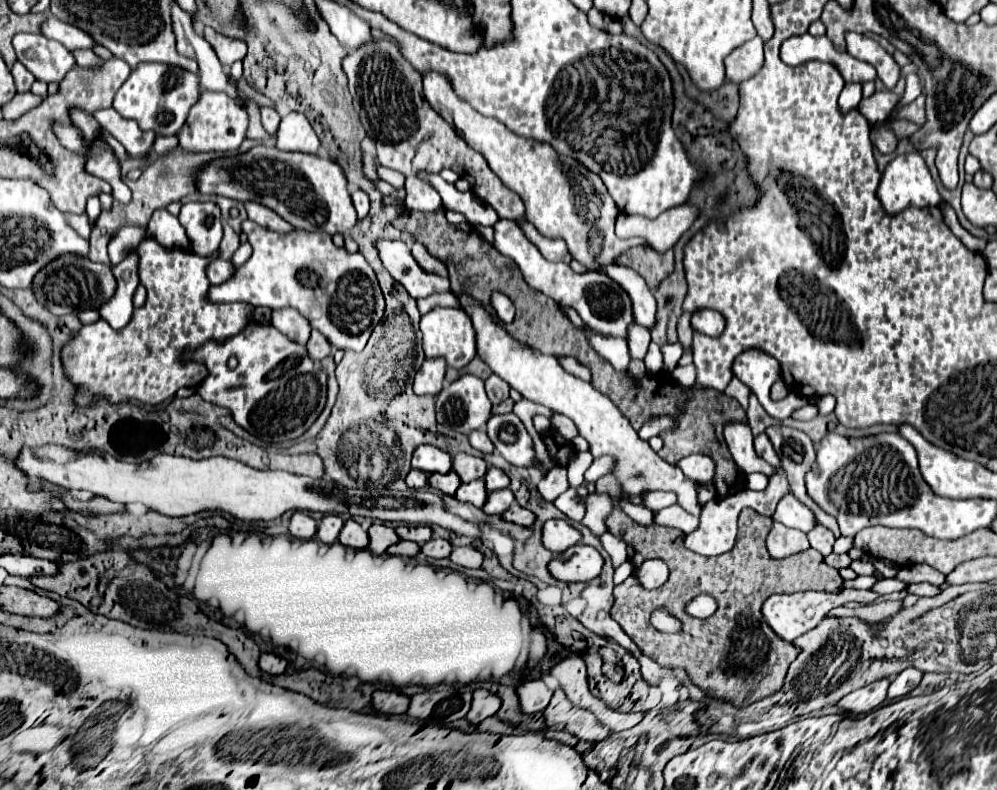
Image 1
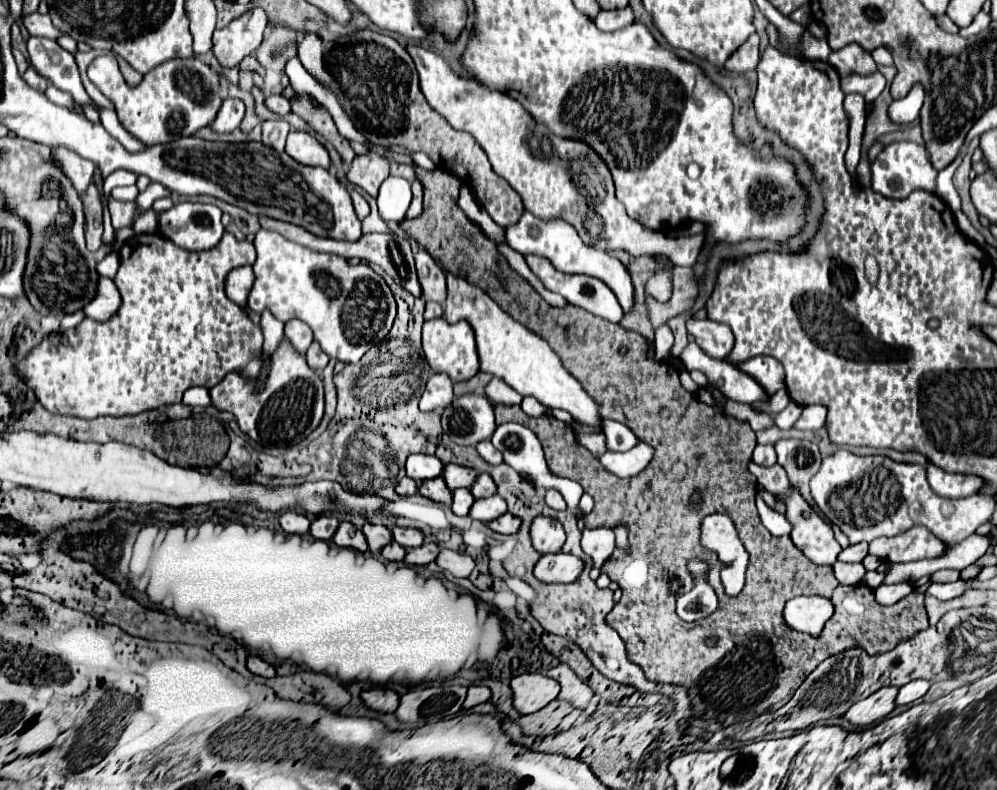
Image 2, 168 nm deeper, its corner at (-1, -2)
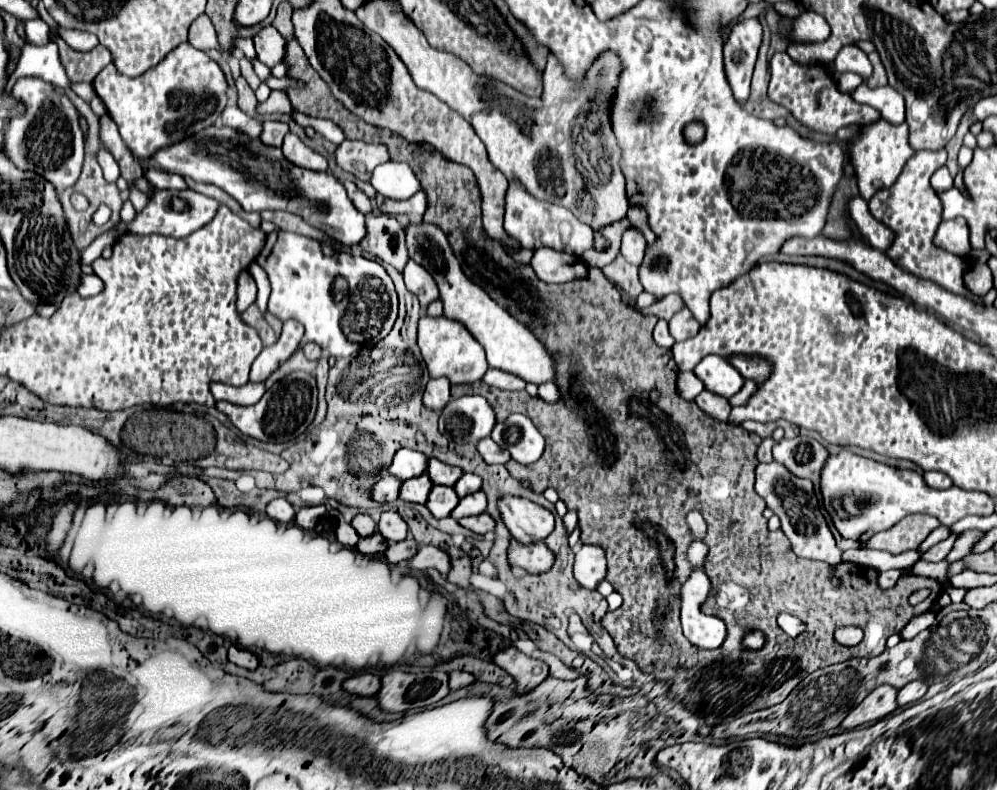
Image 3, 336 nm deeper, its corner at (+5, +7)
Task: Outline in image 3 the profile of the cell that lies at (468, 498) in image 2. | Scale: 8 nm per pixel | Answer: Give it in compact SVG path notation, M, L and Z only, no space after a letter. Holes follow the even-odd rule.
M433 485L425 507L433 513L435 519L443 519L443 517L449 517L451 509L455 509L457 503L459 503L459 497L457 497L457 493L453 493L451 487Z

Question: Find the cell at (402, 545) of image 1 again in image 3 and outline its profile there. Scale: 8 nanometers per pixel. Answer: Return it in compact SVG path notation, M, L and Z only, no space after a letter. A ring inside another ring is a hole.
M373 533L365 539L359 539L359 543L355 545L355 549L367 557L373 557L373 555L381 555L387 547L387 541L381 537L381 533Z

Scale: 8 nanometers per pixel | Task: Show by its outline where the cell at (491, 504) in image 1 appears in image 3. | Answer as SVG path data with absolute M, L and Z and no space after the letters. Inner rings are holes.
M477 491L477 493L463 497L459 501L459 505L451 511L451 517L461 519L461 517L471 517L471 515L481 515L481 513L485 513L485 507L487 507L487 497L485 497L485 493Z

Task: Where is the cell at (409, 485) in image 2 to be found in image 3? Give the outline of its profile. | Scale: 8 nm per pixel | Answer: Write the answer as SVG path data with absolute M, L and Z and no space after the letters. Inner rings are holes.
M385 475L377 483L373 483L373 487L369 489L369 497L379 503L395 501L399 489L401 489L401 481L397 481L393 475Z

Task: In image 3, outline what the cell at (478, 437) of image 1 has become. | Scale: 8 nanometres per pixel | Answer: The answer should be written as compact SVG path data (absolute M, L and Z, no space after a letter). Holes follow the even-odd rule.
M489 437L483 439L483 441L479 441L479 443L477 443L477 449L479 449L483 461L489 463L489 465L505 465L505 463L511 459L509 453L507 453L505 449L501 449L501 447L499 447L495 441L491 441Z

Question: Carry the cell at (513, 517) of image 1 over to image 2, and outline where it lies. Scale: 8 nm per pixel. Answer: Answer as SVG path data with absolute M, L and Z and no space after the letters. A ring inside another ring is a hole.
M503 514L495 520L491 520L489 528L493 532L499 532L499 534L517 534L519 532L519 526L521 526L521 518L515 518L513 514Z

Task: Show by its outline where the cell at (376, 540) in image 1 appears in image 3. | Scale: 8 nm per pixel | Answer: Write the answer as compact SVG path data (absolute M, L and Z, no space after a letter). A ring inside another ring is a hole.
M355 515L351 525L355 527L355 531L359 533L359 537L369 537L375 533L375 521L369 515Z

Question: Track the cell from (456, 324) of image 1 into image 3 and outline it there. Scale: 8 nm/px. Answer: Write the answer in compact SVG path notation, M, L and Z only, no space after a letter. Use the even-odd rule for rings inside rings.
M423 315L419 319L419 349L421 357L429 369L429 377L447 377L453 385L457 383L473 383L483 379L487 371L487 359L483 347L475 341L475 337L457 321L449 321L447 317L429 317Z

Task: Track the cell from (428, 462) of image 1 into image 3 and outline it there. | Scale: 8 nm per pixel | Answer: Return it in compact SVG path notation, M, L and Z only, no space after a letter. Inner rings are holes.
M399 449L389 465L389 473L399 481L407 481L425 473L425 465L427 465L427 457L423 453L413 449Z

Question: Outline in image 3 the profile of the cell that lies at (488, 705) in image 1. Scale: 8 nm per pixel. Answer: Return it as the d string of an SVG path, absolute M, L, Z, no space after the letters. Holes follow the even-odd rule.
M451 671L449 673L449 689L451 691L457 691L457 689L473 683L473 679L475 677L471 673L467 673L467 671Z

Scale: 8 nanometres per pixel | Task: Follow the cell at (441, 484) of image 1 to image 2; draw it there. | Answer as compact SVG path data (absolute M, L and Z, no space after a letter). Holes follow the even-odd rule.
M441 476L431 478L431 480L423 480L421 486L419 486L419 492L423 496L427 496L427 498L431 498L435 502L447 504L447 506L451 506L451 502L453 502L453 492L447 488L447 484L445 484L445 480Z

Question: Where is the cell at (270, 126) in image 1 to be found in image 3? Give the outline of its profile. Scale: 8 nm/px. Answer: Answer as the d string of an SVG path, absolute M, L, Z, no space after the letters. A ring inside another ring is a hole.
M265 121L261 141L269 147L281 147L283 137L289 133L289 125L281 121Z

